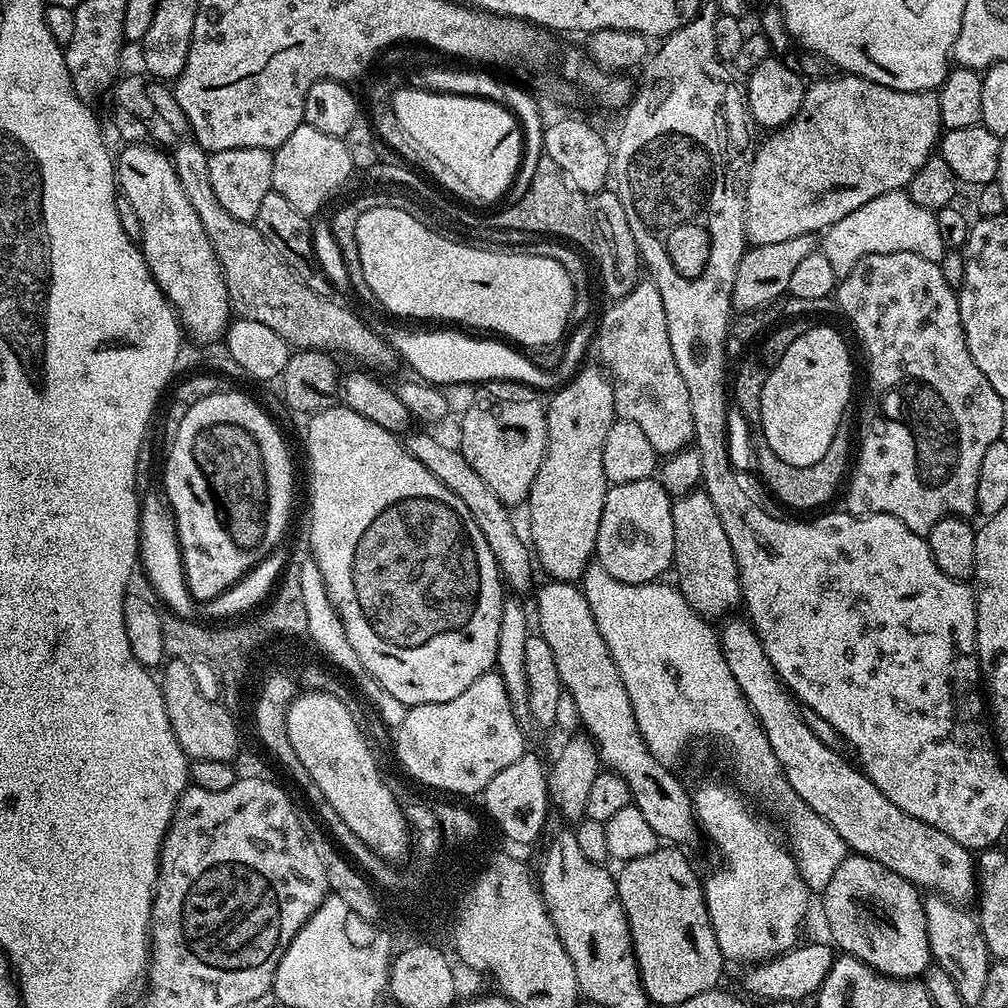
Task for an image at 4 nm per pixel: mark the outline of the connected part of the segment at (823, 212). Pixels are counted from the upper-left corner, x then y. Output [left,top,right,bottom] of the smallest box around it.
[744,74,942,245]

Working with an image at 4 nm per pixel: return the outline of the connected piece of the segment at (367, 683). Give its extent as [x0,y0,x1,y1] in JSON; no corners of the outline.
[300,561,406,730]

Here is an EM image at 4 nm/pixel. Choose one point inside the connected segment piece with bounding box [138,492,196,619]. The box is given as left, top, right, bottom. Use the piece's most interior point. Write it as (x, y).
(160, 557)

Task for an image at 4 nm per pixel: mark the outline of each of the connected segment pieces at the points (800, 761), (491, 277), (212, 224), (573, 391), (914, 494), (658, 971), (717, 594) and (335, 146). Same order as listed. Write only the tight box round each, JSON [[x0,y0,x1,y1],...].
[[718,618,978,905],[356,207,578,349],[170,138,399,373],[526,366,617,582],[834,253,1006,537],[615,846,726,1006],[672,490,742,622],[272,123,354,218]]

